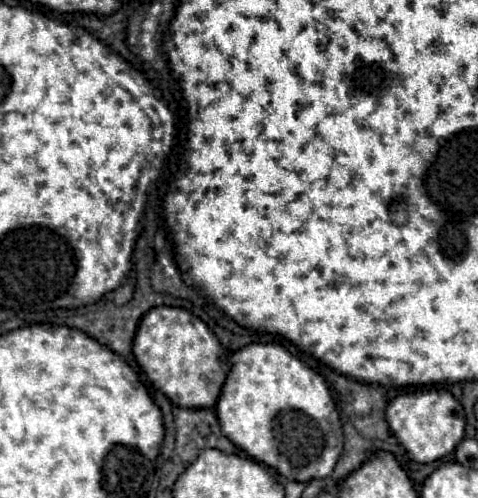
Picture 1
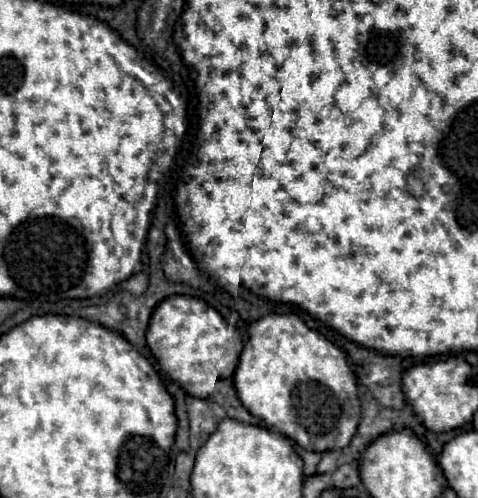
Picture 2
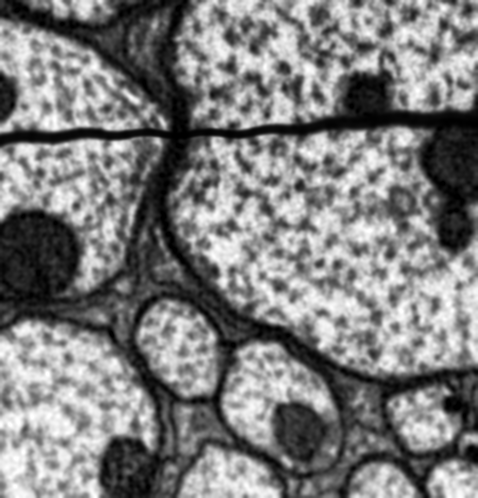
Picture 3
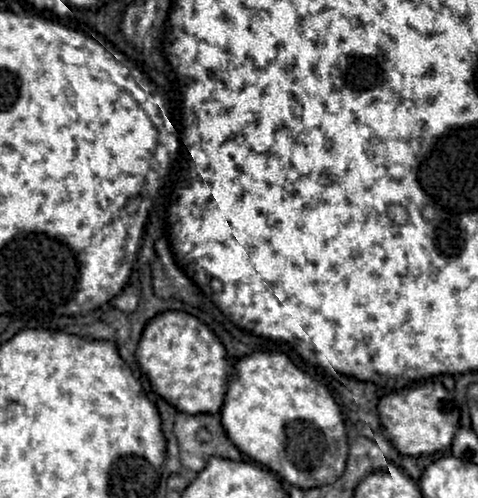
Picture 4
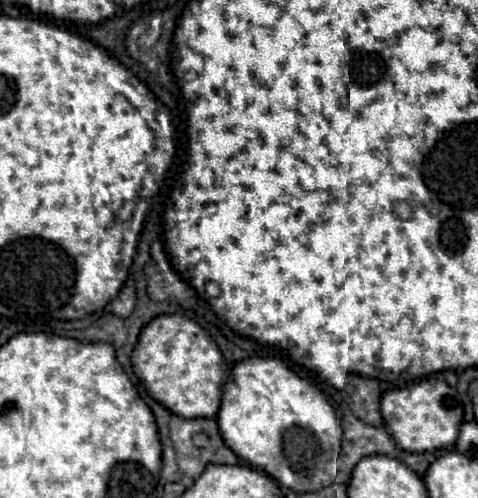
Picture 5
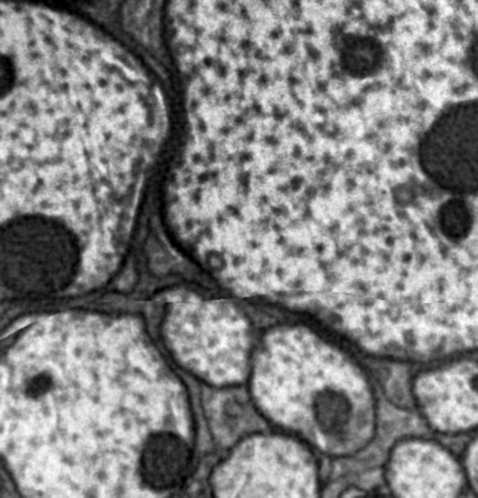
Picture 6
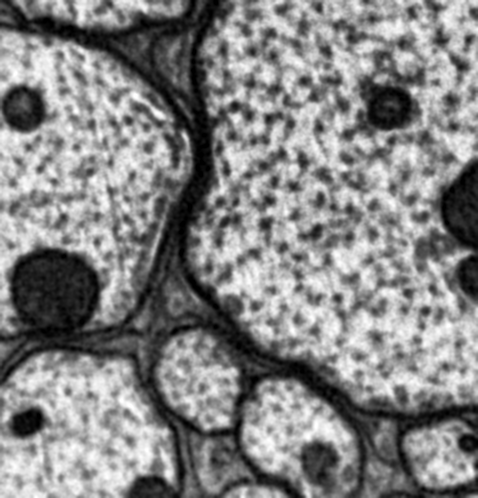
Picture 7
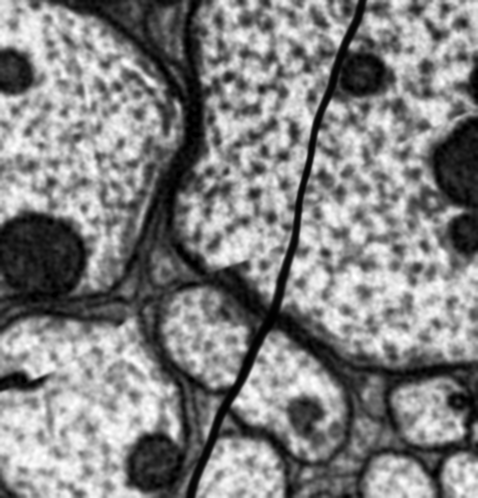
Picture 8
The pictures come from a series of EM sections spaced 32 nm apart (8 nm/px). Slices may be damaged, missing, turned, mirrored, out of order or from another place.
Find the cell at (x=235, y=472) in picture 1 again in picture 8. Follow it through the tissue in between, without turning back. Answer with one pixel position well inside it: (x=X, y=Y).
(x=234, y=492)

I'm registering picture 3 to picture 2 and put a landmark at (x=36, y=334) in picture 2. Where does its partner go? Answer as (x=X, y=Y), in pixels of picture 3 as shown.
(x=23, y=336)

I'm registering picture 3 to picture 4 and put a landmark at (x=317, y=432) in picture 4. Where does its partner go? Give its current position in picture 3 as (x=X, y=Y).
(x=313, y=419)

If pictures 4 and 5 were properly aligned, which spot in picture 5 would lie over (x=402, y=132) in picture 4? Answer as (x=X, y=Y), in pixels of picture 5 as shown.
(x=405, y=127)

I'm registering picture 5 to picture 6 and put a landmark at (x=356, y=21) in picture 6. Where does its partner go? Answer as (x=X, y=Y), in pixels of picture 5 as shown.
(x=362, y=34)

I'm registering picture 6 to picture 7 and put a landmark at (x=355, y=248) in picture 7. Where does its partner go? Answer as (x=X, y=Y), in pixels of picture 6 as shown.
(x=334, y=198)

